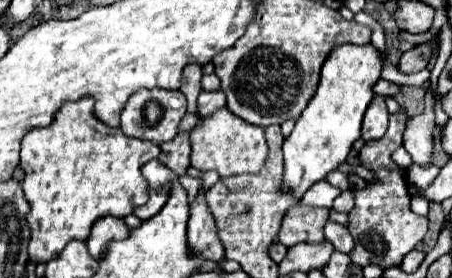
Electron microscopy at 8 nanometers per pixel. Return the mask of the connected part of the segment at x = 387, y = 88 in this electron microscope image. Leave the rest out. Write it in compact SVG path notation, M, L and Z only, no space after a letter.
M379 79L375 85L373 85L373 93L375 95L381 95L381 97L395 97L397 93L399 93L399 85L395 85L395 83L389 83L389 81L385 81L385 79Z

